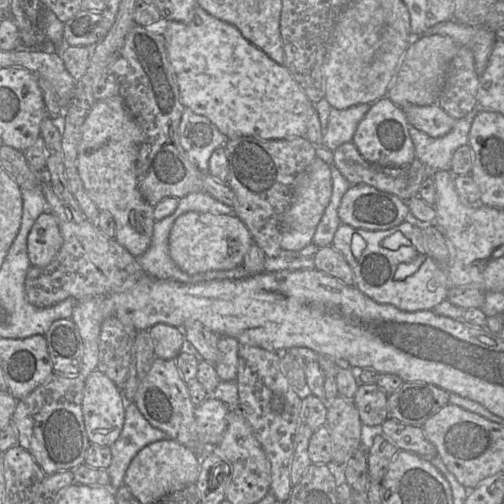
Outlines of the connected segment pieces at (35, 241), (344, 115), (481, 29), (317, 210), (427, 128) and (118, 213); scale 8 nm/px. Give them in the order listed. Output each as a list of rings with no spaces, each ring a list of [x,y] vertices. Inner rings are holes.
[[[49,211],[38,216],[27,236],[27,253],[31,266],[47,266],[63,244],[58,222]]]
[[[323,98],[314,105],[322,128],[322,146],[334,151],[340,145],[353,140],[357,125],[368,112],[371,104],[358,104],[346,109],[332,108]],[[323,121],[328,121],[326,128]]]
[[[455,20],[440,22],[423,35],[444,35],[451,37],[458,45],[469,47],[474,55],[475,70],[480,77],[485,71],[493,46],[497,40],[494,32],[485,26],[467,26]]]
[[[319,157],[295,180],[292,194],[292,201],[281,222],[280,246],[283,251],[300,251],[312,243],[317,225],[329,204],[332,195],[332,180],[330,165]]]
[[[438,104],[428,106],[410,105],[401,108],[408,124],[433,138],[446,135],[455,123],[455,119]]]
[[[121,96],[96,101],[89,111],[81,131],[78,145],[77,168],[84,189],[100,211],[109,212],[115,221],[115,240],[133,257],[144,254],[150,246],[154,215],[153,207],[142,197],[137,186],[136,164],[143,140],[142,130]]]

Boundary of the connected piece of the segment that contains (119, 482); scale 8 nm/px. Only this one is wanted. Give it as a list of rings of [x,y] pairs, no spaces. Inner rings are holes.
[[[126,402],[125,421],[118,439],[110,446],[112,460],[109,467],[106,468],[110,476],[110,488],[116,492],[123,485],[125,473],[135,455],[145,446],[167,439],[165,432],[153,427],[147,419],[141,414],[133,402]]]

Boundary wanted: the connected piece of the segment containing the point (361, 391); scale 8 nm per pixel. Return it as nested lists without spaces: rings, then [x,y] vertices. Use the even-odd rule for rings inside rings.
[[[360,383],[353,401],[363,425],[381,427],[388,419],[388,396],[376,383]]]

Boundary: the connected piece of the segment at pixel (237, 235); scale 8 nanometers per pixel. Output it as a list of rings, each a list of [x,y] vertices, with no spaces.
[[[190,211],[180,215],[169,234],[169,255],[174,264],[188,275],[226,271],[240,265],[253,238],[244,223],[234,214],[211,214]]]

